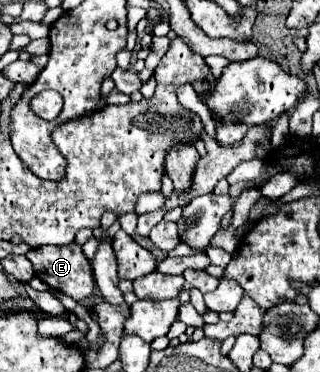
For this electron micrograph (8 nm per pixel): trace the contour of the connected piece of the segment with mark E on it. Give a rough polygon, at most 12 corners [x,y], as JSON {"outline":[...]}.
{"outline":[[39,246],[25,254],[35,276],[73,300],[93,294],[81,246]]}

